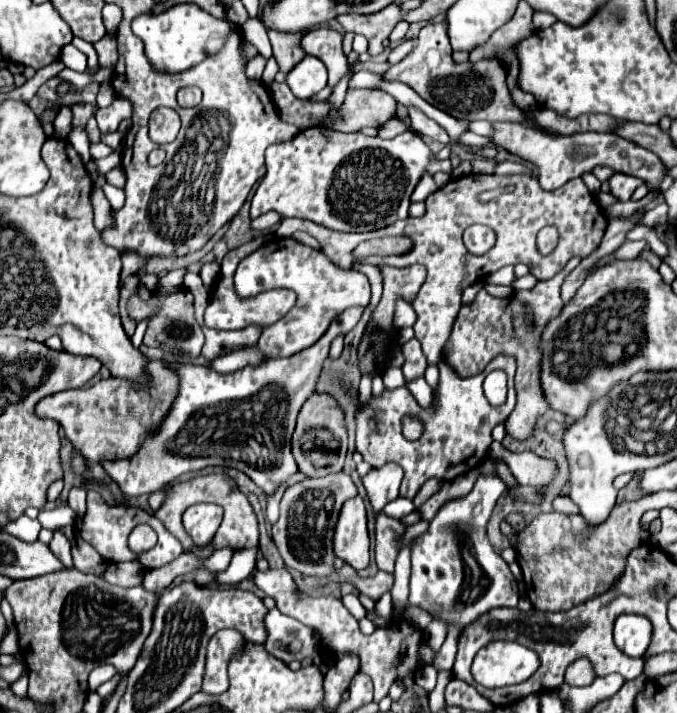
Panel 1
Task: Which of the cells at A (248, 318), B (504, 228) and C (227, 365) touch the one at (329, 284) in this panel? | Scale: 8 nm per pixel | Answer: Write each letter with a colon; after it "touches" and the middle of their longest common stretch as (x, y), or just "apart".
A: touches (264, 291)
B: touches (333, 262)
C: touches (260, 351)

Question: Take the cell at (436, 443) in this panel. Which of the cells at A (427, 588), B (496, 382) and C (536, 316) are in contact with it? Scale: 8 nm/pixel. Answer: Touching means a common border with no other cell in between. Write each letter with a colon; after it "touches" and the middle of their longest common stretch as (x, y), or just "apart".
A: touches (481, 460)
B: touches (506, 386)
C: touches (484, 369)

